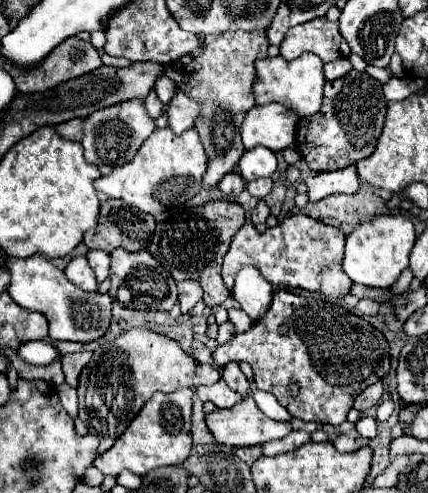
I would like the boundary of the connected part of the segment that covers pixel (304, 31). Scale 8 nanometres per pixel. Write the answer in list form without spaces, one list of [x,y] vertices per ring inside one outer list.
[[[317,17],[291,27],[279,49],[285,61],[293,61],[303,53],[315,53],[321,61],[329,63],[351,53],[348,43],[339,33],[339,25],[331,23],[327,17]]]

